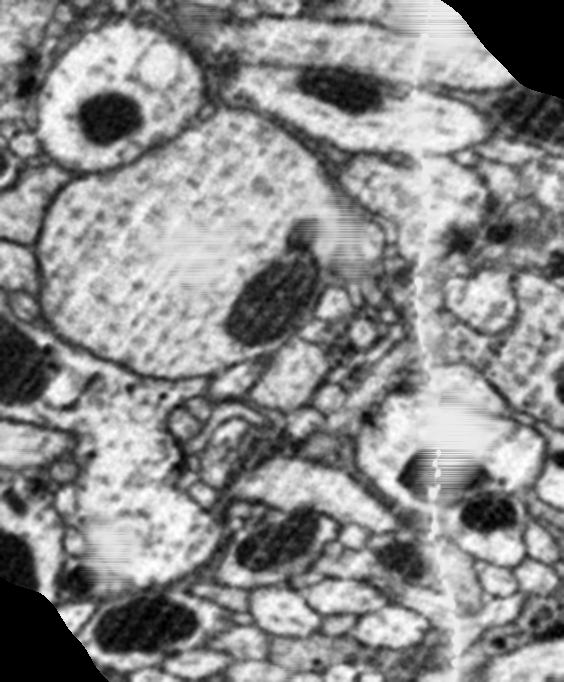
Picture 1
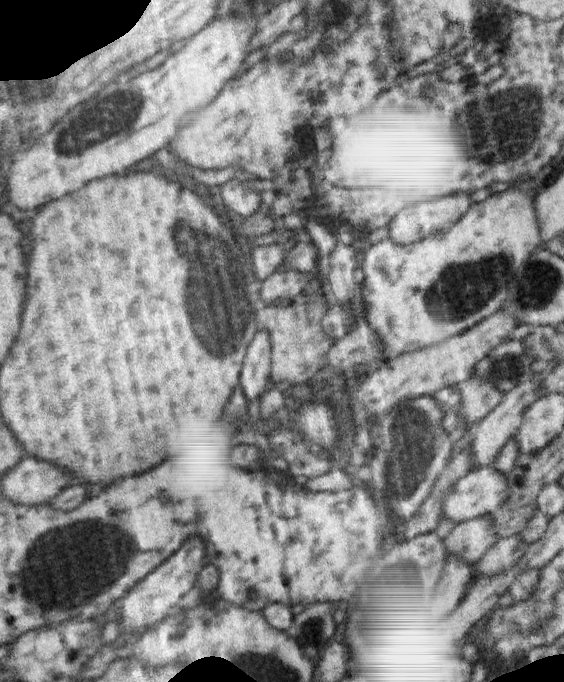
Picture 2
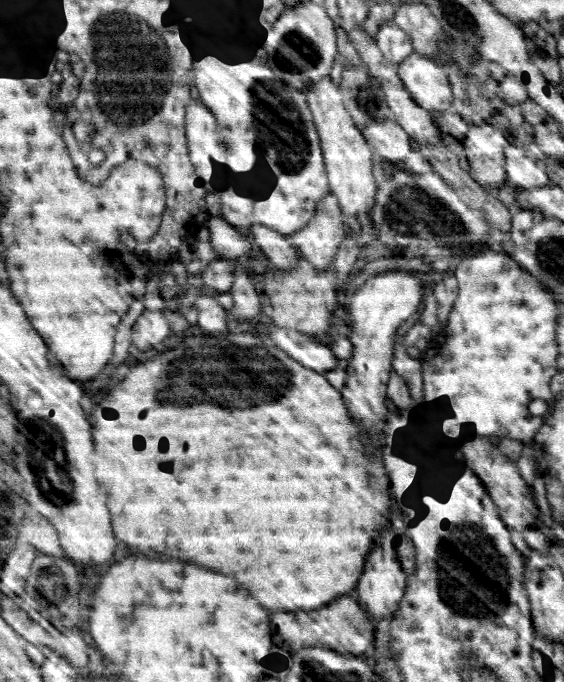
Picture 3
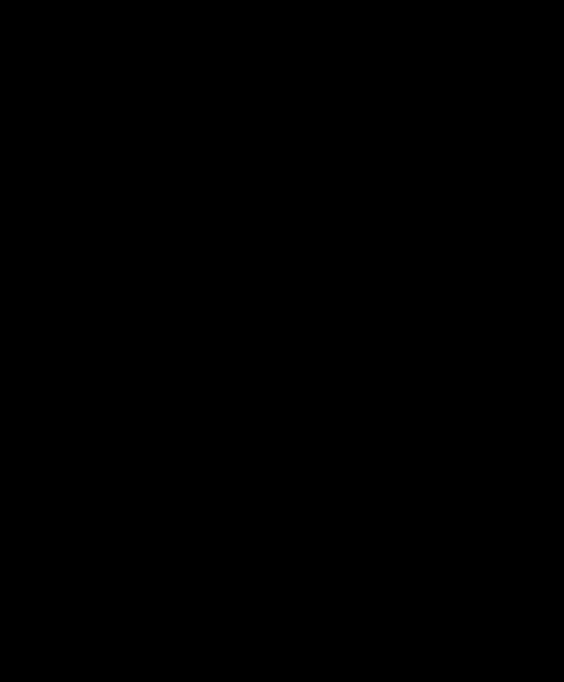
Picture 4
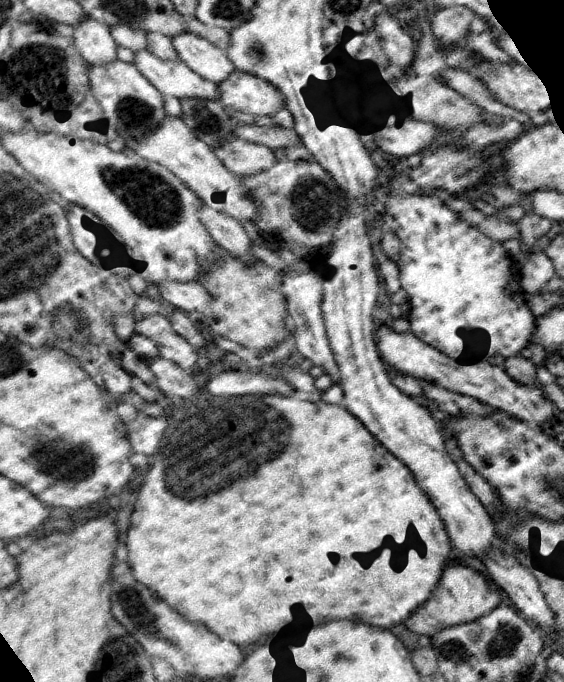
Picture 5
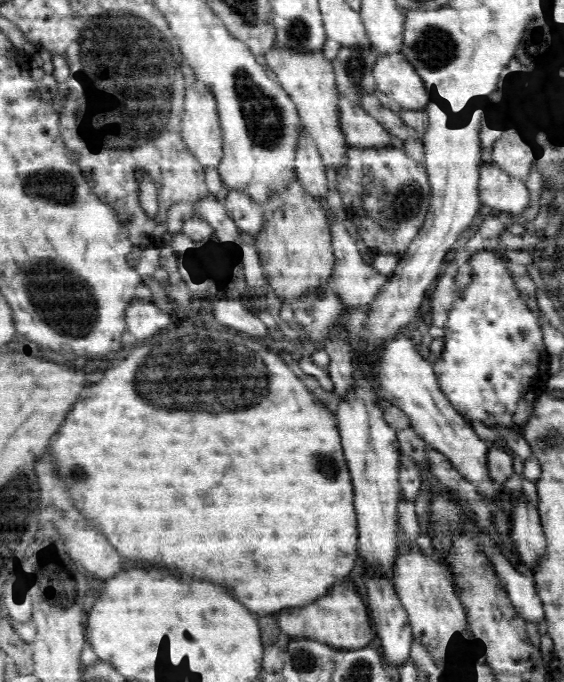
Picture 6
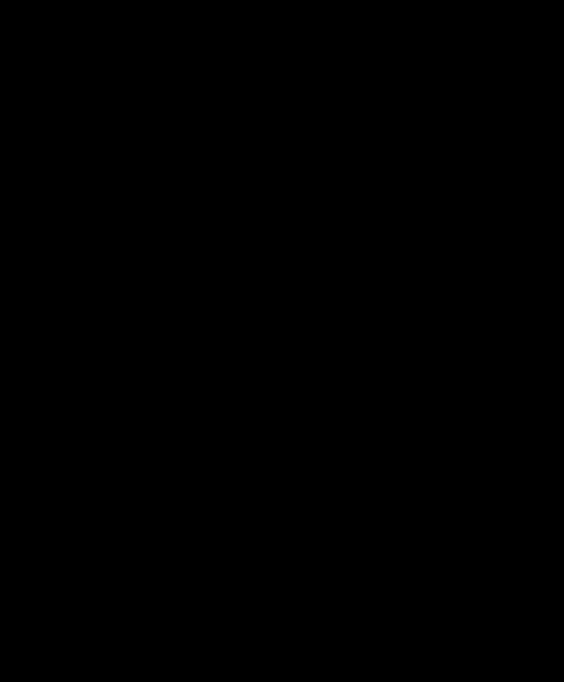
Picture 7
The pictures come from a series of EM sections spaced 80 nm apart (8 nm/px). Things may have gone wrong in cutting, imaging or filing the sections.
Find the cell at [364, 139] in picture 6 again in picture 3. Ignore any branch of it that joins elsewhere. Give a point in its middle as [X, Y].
[387, 139]

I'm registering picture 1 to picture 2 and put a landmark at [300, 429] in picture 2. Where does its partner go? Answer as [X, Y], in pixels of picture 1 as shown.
[233, 442]

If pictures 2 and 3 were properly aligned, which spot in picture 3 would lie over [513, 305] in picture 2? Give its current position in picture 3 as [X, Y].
[311, 88]

